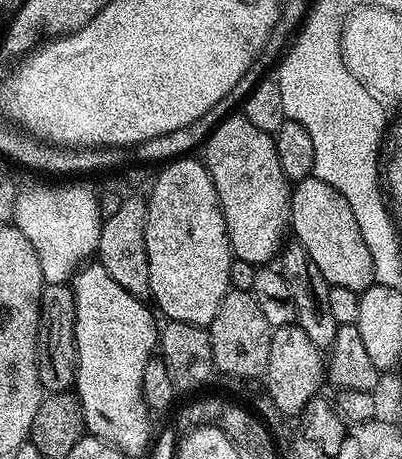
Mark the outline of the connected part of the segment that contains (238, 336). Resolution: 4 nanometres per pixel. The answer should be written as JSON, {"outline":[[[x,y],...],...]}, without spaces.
{"outline":[[[231,289],[224,295],[216,315],[208,326],[212,343],[212,359],[215,370],[219,374],[227,373],[230,377],[258,377],[265,374],[268,367],[268,351],[272,351],[272,327],[268,319],[264,319],[264,311],[260,311],[260,303],[256,303],[253,292],[245,293],[239,289]]]}

